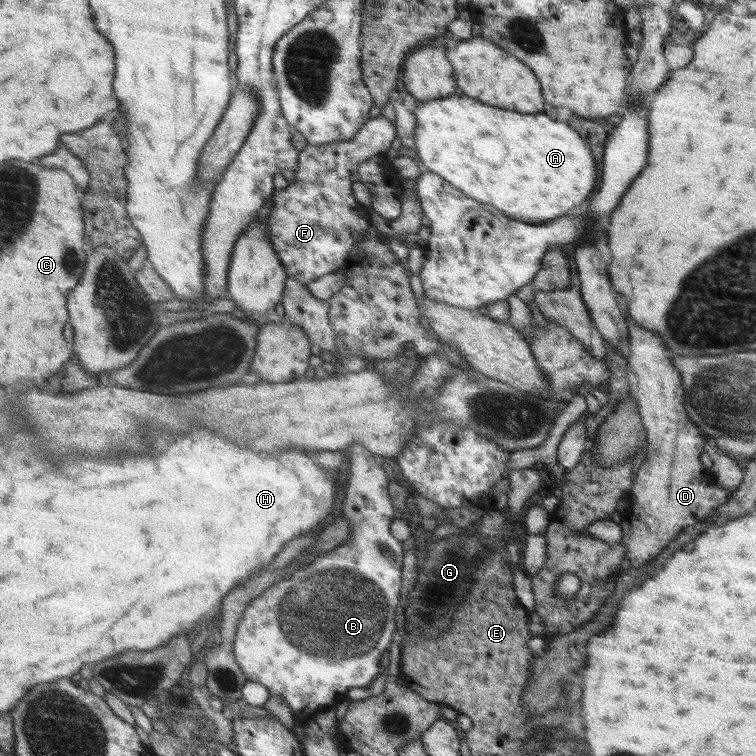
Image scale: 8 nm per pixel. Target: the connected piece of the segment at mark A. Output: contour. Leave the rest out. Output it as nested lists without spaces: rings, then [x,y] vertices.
[[[464,94],[418,101],[415,145],[419,163],[426,170],[439,174],[465,195],[503,211],[504,215],[523,222],[553,220],[570,208],[588,200],[596,182],[596,163],[586,142],[564,122],[554,122],[546,114],[522,114],[482,104]]]

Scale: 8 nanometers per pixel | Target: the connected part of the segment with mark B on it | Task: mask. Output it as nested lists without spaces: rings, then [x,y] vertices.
[[[352,443],[347,446],[349,457],[345,462],[348,466],[348,482],[346,482],[346,494],[342,502],[342,516],[341,519],[349,522],[350,532],[347,534],[346,540],[341,542],[336,548],[325,551],[321,557],[312,561],[309,565],[304,566],[303,569],[294,572],[290,578],[280,580],[280,582],[268,587],[262,591],[260,596],[253,598],[250,604],[244,609],[242,618],[238,623],[234,638],[233,638],[233,653],[235,654],[236,662],[246,675],[248,682],[256,682],[266,686],[270,696],[280,696],[288,708],[292,710],[294,718],[300,721],[305,721],[312,718],[314,714],[322,711],[322,708],[334,707],[334,694],[340,698],[348,692],[348,688],[369,688],[372,680],[376,678],[376,674],[380,672],[380,654],[386,652],[386,648],[390,646],[392,634],[394,634],[394,610],[398,606],[398,596],[400,592],[400,578],[402,578],[402,558],[404,558],[404,550],[402,544],[390,534],[390,522],[394,520],[393,504],[390,504],[391,496],[388,496],[388,478],[384,474],[384,470],[376,464],[376,460],[370,456],[370,451],[360,443]]]

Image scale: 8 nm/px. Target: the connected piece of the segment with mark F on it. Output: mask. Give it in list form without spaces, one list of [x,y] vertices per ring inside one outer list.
[[[381,114],[367,122],[353,139],[340,142],[331,142],[327,145],[306,145],[299,156],[299,165],[294,169],[294,182],[287,187],[275,191],[270,208],[270,220],[268,220],[268,237],[272,239],[275,253],[279,255],[280,262],[284,264],[288,272],[288,278],[308,284],[317,278],[342,267],[351,250],[355,249],[358,241],[364,240],[368,226],[368,218],[360,216],[360,210],[354,208],[358,204],[352,194],[352,182],[350,174],[359,170],[359,164],[369,158],[386,151],[391,142],[398,136],[394,123]]]

